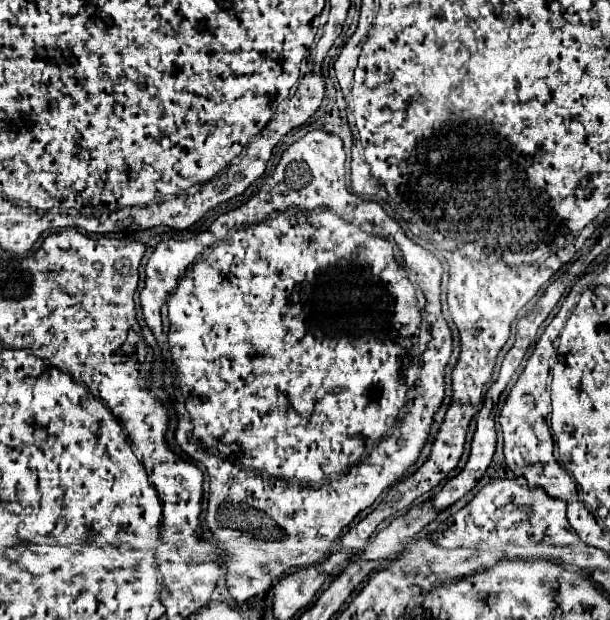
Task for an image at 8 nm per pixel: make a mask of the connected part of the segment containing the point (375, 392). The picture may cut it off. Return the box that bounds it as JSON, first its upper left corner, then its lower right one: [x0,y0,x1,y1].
[139,131,453,603]

